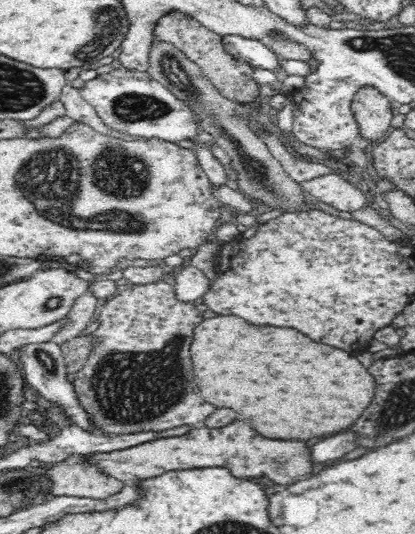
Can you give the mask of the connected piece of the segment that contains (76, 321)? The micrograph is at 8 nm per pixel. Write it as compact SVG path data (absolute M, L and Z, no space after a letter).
M87 291L71 306L65 320L63 320L63 324L53 332L51 340L60 346L61 342L65 342L71 338L75 338L77 334L81 334L89 326L91 318L95 314L96 306L96 300L91 297L90 291Z

